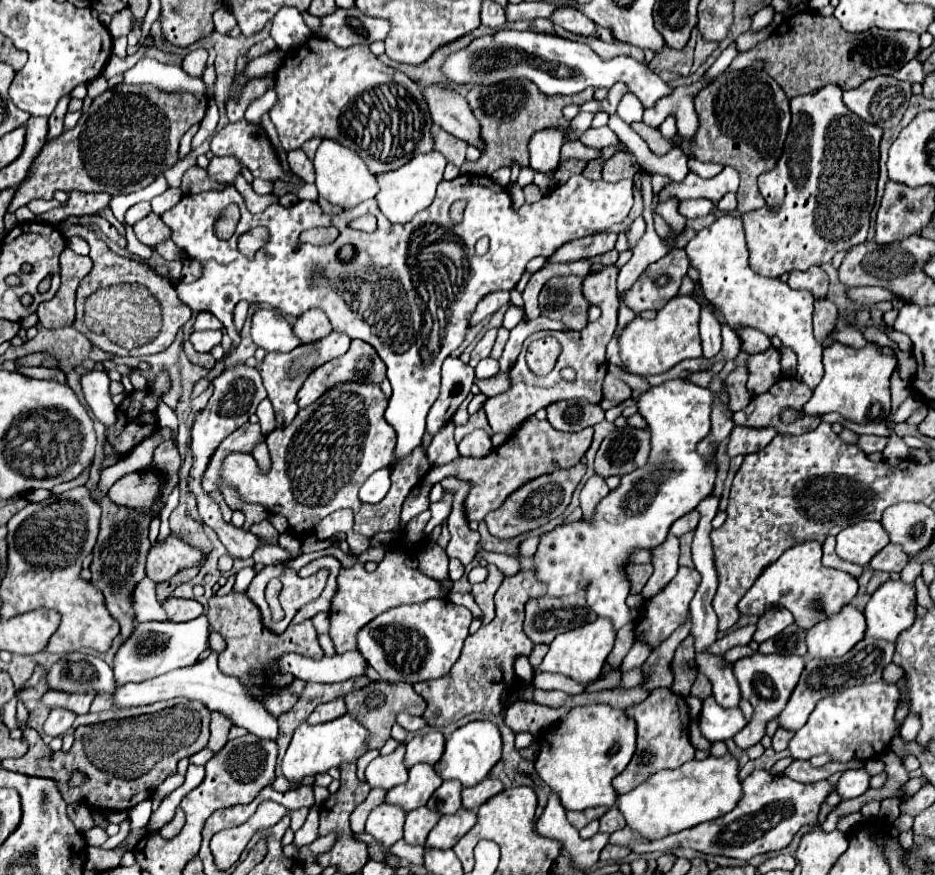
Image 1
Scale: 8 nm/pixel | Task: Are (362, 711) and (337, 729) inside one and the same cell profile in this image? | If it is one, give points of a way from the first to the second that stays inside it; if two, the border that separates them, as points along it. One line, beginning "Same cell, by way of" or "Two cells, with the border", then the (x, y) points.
Two cells, with the border (347, 713), (352, 718), (354, 718), (354, 720), (357, 720), (368, 731), (368, 739), (366, 742), (367, 750)

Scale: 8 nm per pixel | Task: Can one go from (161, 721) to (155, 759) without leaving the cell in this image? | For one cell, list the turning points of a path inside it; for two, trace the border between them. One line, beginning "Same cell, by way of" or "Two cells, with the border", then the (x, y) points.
Same cell, by way of (160, 740)

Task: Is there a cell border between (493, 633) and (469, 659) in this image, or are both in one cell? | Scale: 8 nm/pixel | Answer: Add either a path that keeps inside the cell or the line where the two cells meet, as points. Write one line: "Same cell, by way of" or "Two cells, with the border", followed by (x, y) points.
Same cell, by way of (482, 645)

